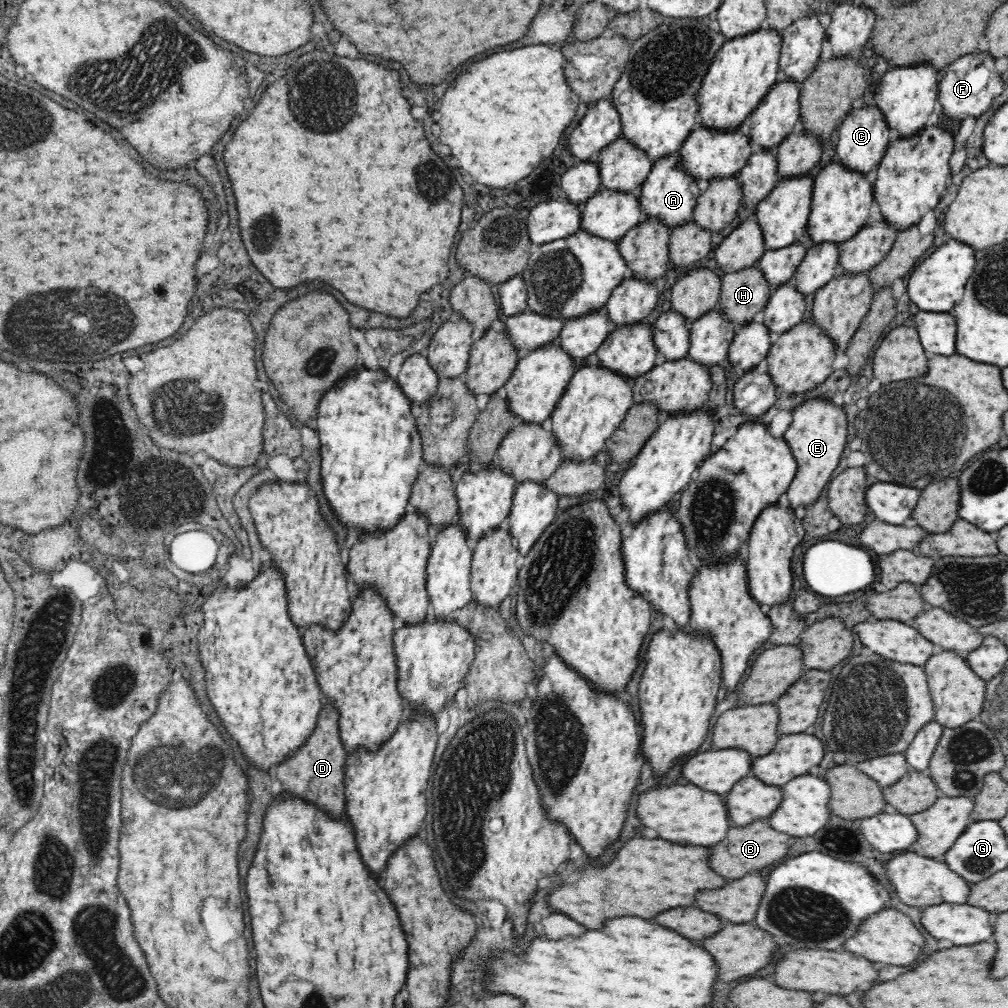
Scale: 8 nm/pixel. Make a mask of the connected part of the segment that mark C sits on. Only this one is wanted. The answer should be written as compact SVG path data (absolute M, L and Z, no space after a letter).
M878 107L852 109L836 132L834 143L836 150L835 162L849 171L856 171L856 173L866 176L873 171L872 169L880 166L888 144L890 144L890 129L888 129L888 125L884 121L884 115L881 114Z

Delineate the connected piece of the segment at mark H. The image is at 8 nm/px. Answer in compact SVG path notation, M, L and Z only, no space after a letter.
M756 266L722 274L718 311L728 322L741 328L763 310L772 291Z

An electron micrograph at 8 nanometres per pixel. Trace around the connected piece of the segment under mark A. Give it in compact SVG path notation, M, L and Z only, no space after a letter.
M679 153L665 156L653 162L652 171L641 186L638 196L640 209L646 214L646 218L652 221L660 221L672 230L686 224L693 218L693 212L697 205L697 198L701 195L703 188L696 179L688 177L682 171Z

